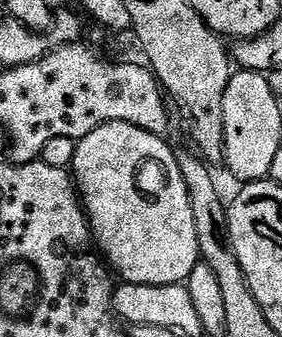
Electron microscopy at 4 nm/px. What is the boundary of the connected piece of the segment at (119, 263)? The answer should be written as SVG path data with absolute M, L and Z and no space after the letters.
M105 123L99 129L87 133L87 137L77 140L75 149L75 161L71 168L71 174L75 180L75 186L79 192L79 198L84 206L85 214L89 220L89 230L93 232L93 242L96 250L103 256L104 262L124 282L135 285L155 285L166 287L167 285L181 285L188 280L191 269L199 262L201 250L195 233L195 217L191 217L191 201L187 197L187 185L183 181L183 173L179 173L177 155L175 151L165 144L166 140L160 135L152 135L143 129L139 129L130 123Z

